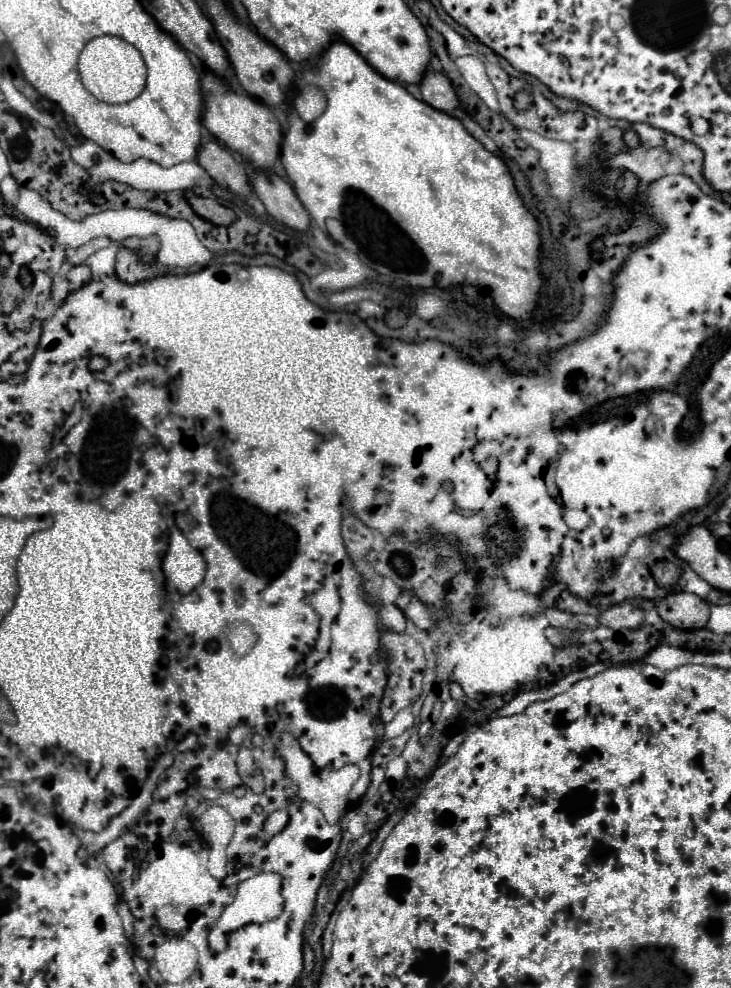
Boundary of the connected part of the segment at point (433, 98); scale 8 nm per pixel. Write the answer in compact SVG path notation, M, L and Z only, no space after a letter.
M428 71L420 83L420 93L422 99L444 113L452 113L458 107L458 95L456 89L452 87L450 79L442 73L436 71Z

